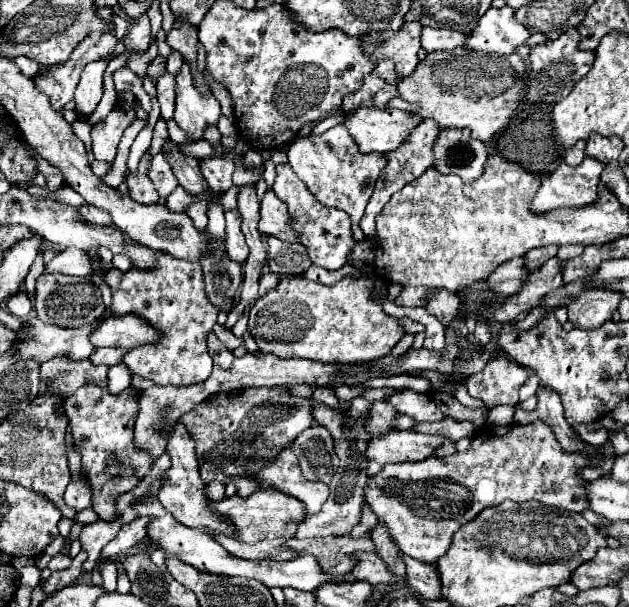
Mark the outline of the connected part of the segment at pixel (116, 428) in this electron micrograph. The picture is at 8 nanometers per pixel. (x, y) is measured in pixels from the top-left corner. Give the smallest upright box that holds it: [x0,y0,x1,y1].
[65,385,149,521]

